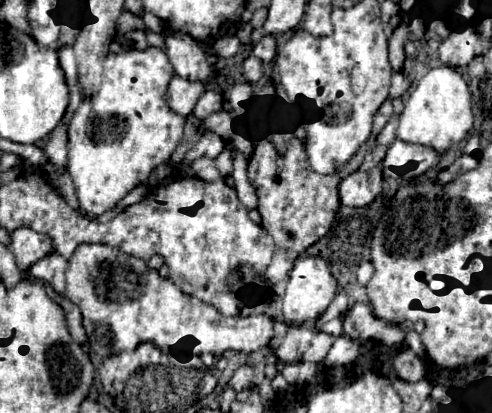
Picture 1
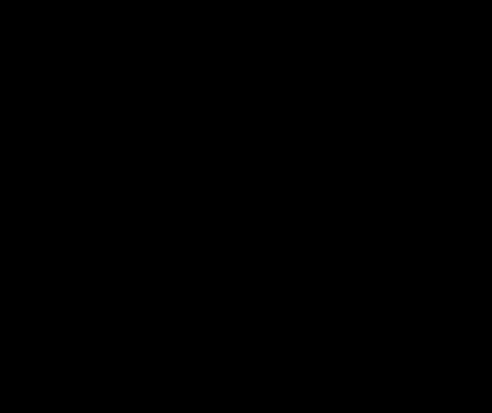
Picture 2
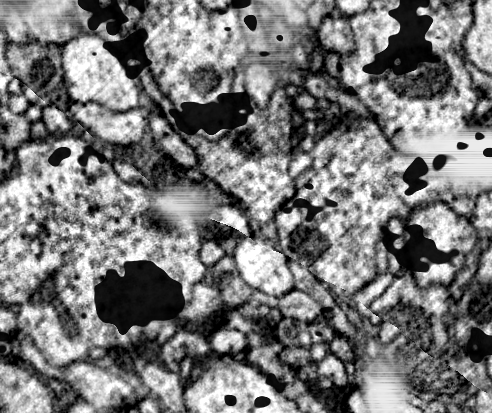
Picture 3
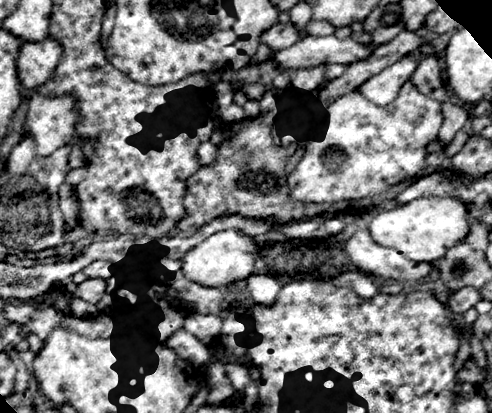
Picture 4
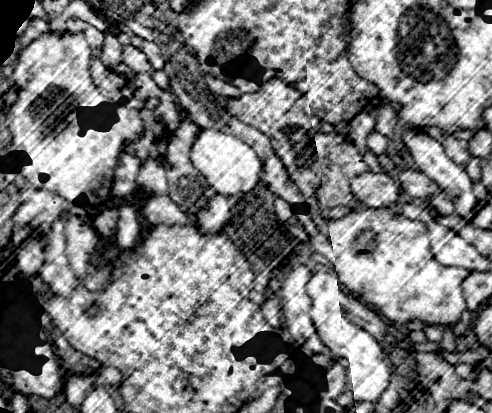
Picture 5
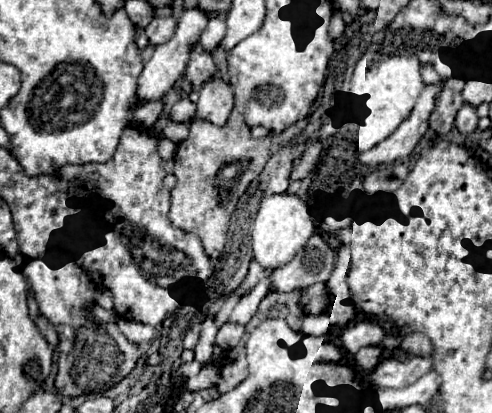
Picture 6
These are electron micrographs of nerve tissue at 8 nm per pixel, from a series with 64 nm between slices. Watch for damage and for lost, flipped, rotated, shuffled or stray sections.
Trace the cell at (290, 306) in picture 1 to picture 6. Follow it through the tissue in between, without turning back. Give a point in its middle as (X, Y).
(283, 224)

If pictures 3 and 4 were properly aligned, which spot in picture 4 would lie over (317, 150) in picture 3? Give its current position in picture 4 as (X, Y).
(205, 136)

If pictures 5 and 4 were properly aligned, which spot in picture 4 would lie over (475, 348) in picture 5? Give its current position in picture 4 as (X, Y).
(477, 111)

